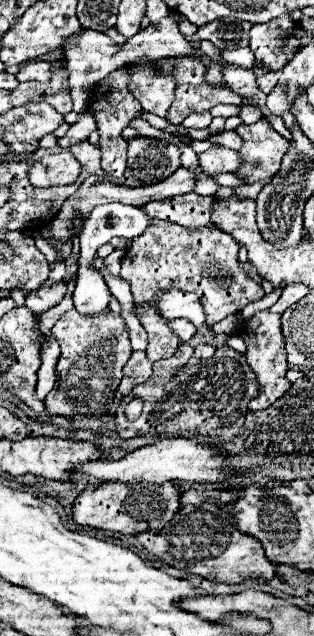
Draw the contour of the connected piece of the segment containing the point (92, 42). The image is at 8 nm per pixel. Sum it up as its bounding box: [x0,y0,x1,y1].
[63,16,199,112]

